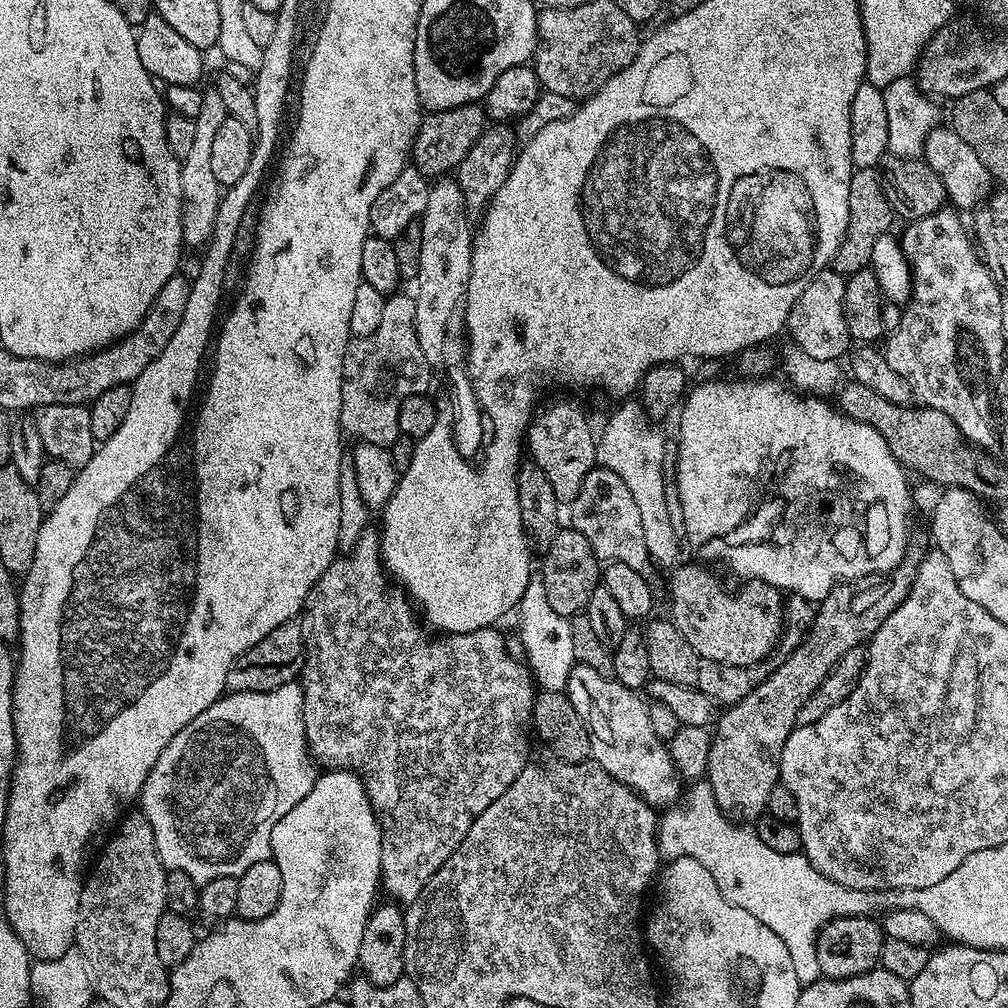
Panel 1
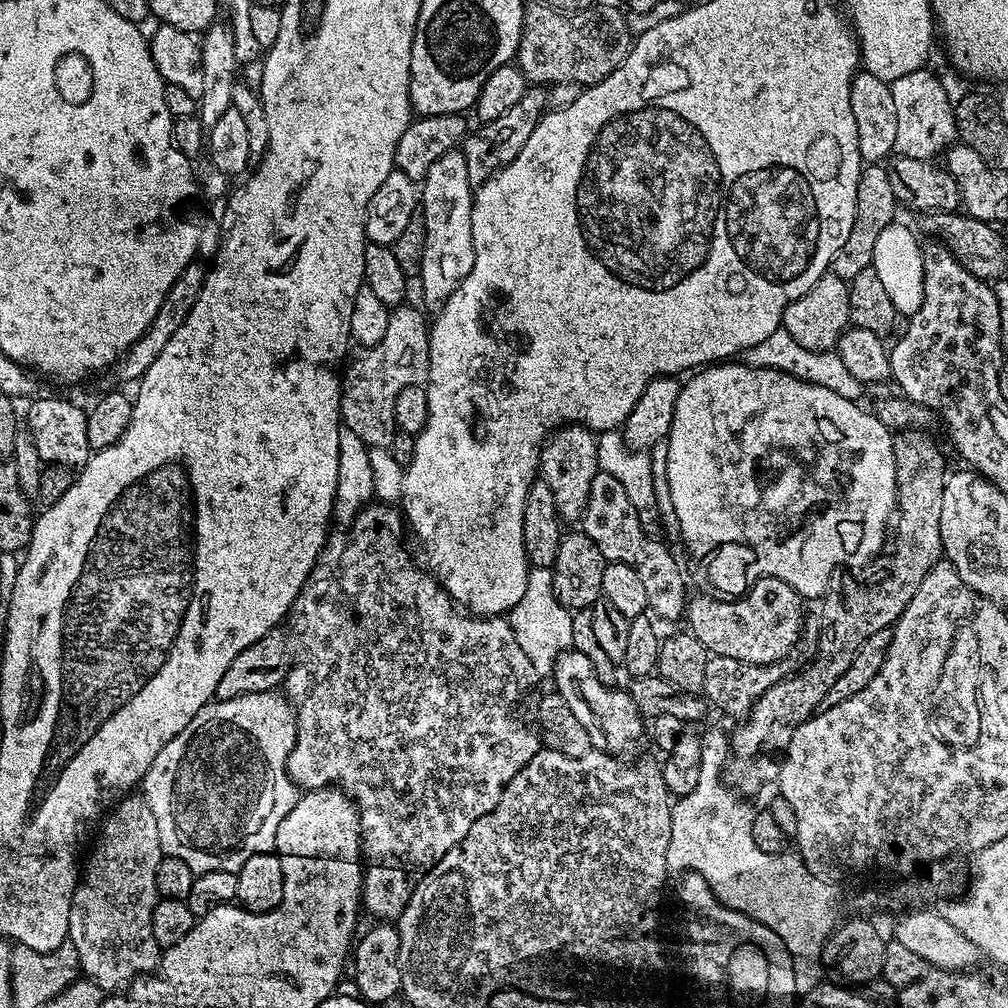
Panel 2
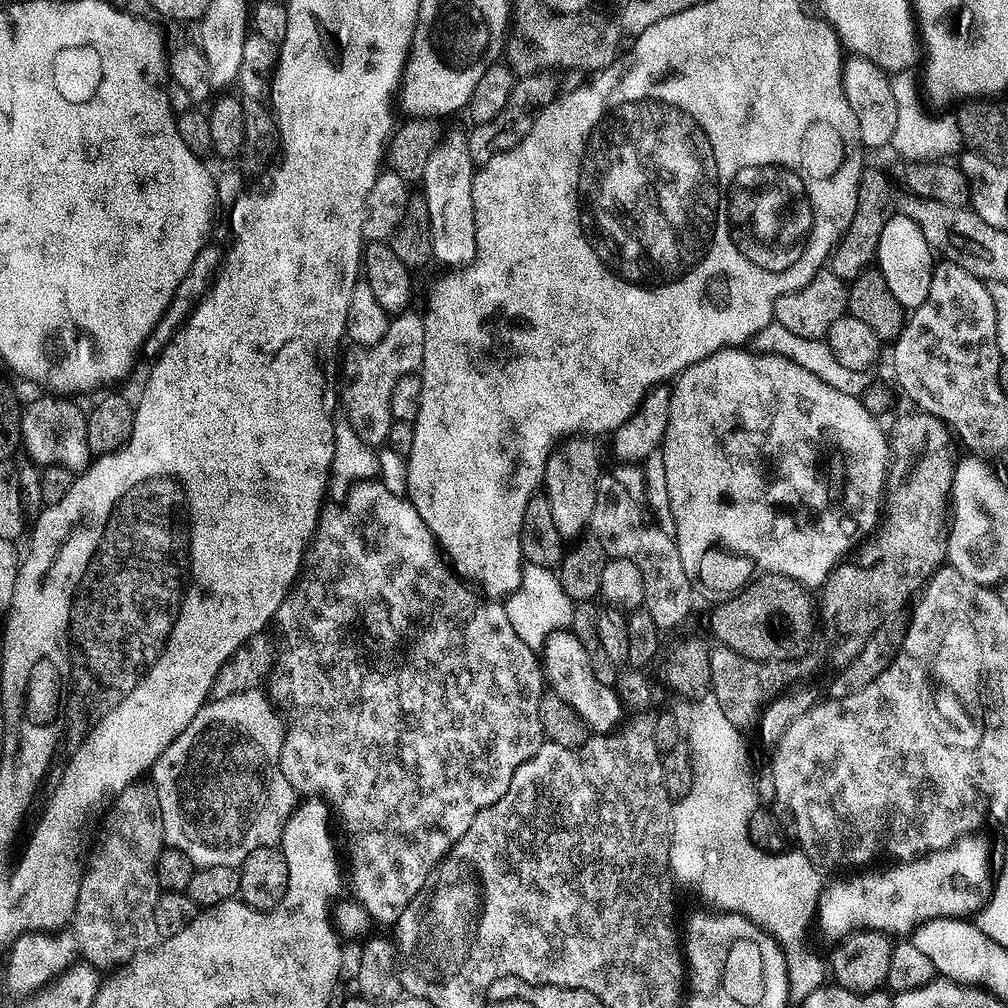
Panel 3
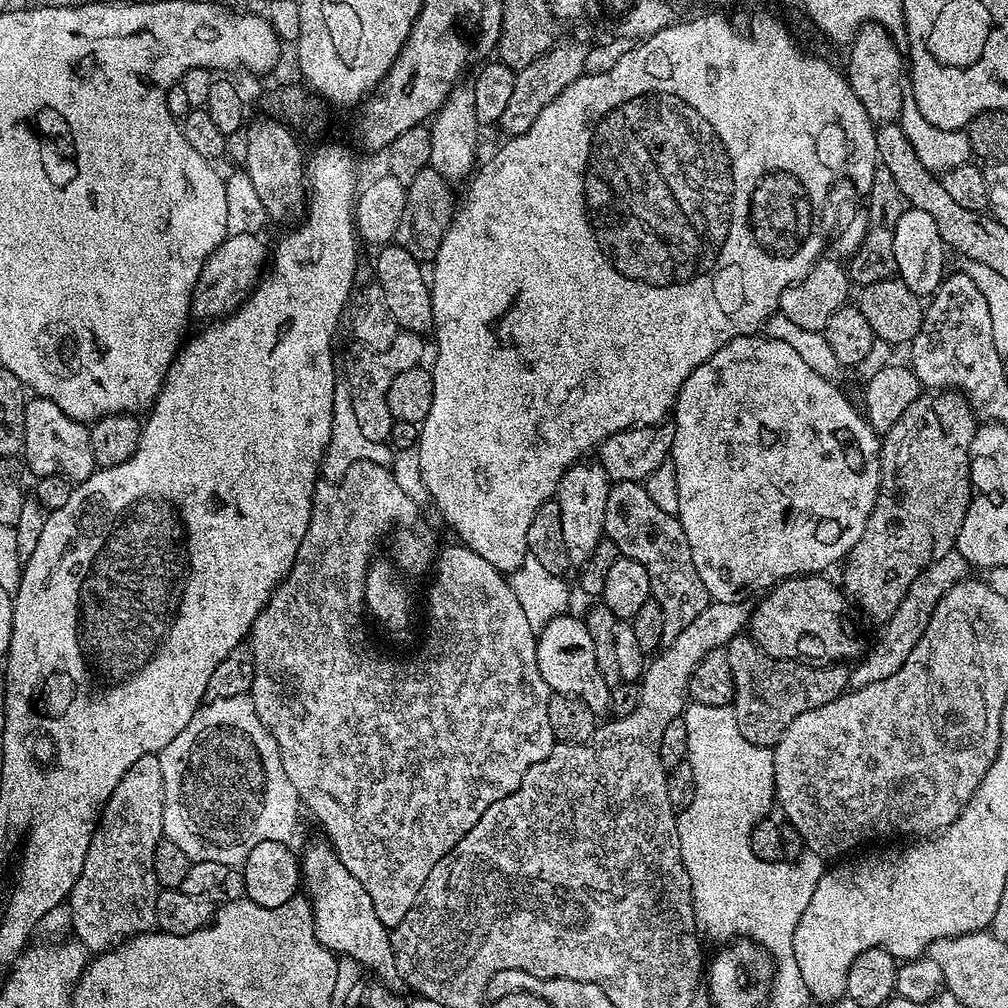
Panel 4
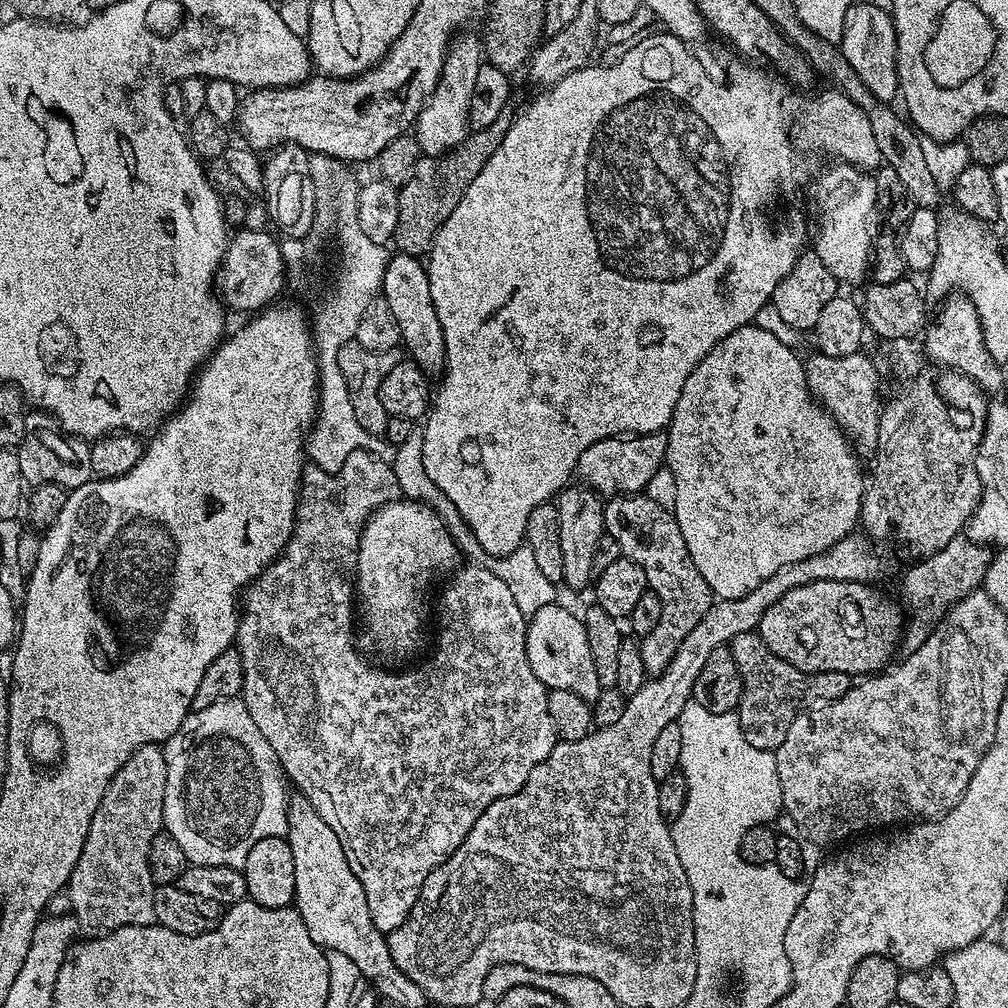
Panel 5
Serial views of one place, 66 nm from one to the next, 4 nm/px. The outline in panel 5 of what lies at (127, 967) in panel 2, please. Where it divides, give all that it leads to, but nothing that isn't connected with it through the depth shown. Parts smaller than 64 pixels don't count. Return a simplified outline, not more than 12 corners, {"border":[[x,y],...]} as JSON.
{"border":[[147,744],[90,818],[66,897],[92,934],[156,923],[166,758]]}

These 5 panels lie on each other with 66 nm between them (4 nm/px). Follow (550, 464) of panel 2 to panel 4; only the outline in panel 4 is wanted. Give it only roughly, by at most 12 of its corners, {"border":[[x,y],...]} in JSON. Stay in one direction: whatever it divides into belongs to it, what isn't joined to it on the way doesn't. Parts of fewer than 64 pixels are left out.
{"border":[[598,462],[564,471],[555,501],[569,565],[605,539],[610,478]]}

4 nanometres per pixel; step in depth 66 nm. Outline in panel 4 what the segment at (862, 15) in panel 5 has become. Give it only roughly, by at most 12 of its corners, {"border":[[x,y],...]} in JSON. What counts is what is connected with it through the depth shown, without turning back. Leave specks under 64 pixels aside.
{"border":[[880,24],[852,39],[849,86],[877,125],[899,121],[906,60]]}

